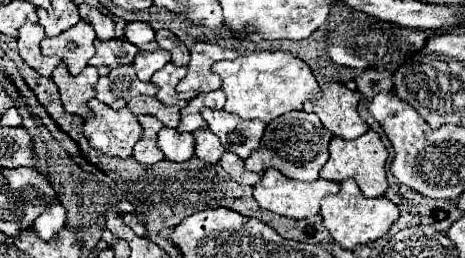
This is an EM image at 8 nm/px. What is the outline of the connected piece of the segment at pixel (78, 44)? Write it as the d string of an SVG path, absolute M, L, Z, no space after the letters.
M79 22L67 32L55 36L55 38L45 38L41 42L41 52L45 56L59 56L69 72L77 76L89 62L89 58L95 56L95 32L89 24Z

